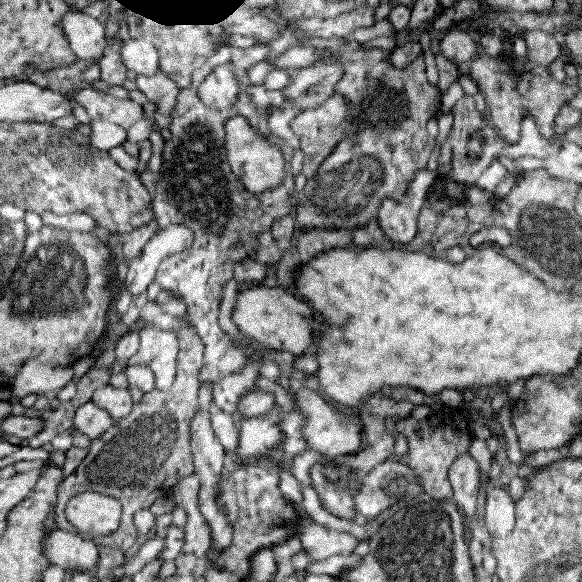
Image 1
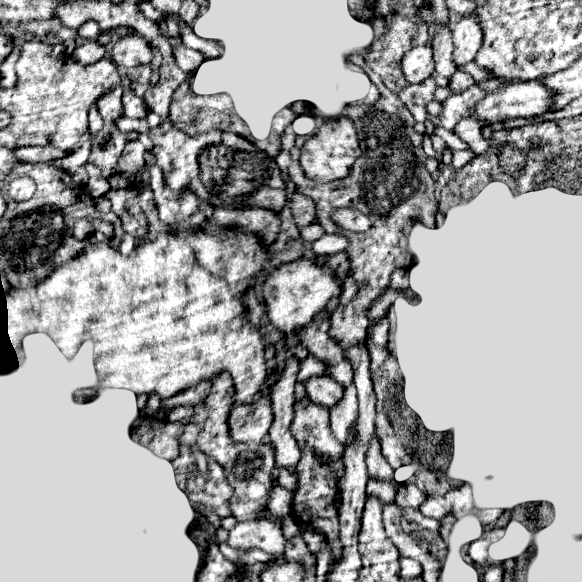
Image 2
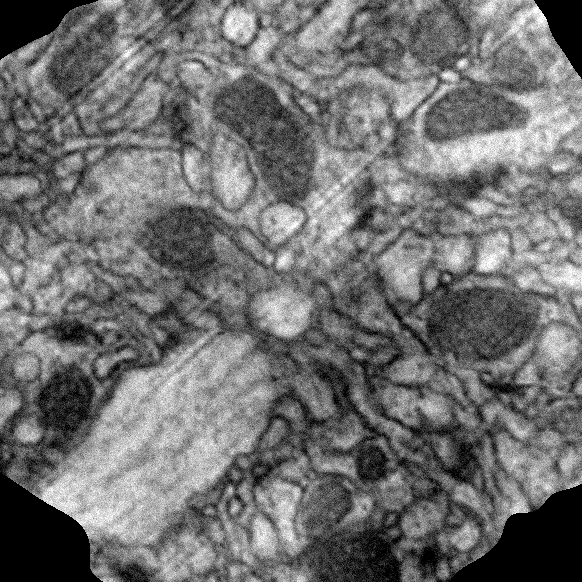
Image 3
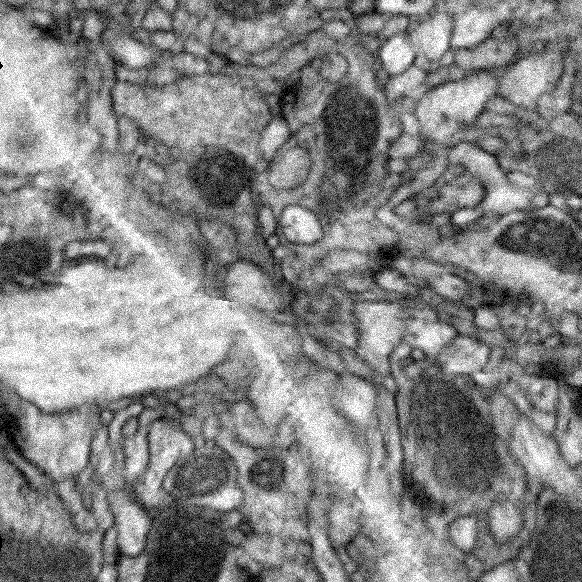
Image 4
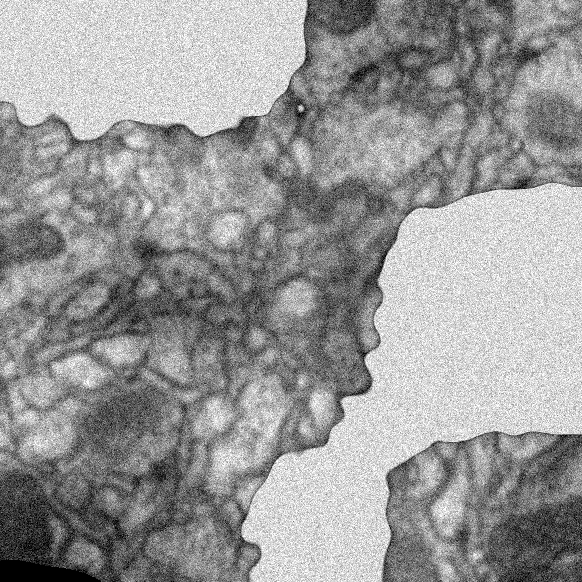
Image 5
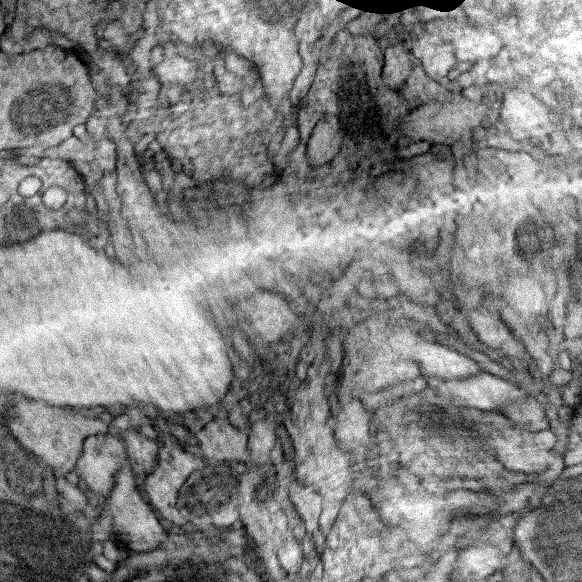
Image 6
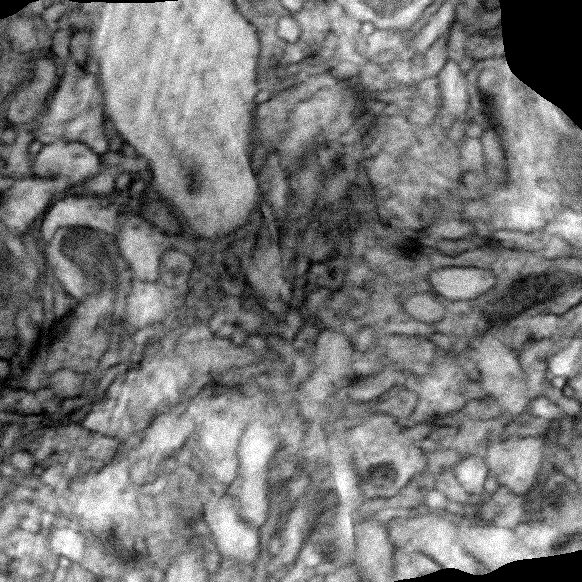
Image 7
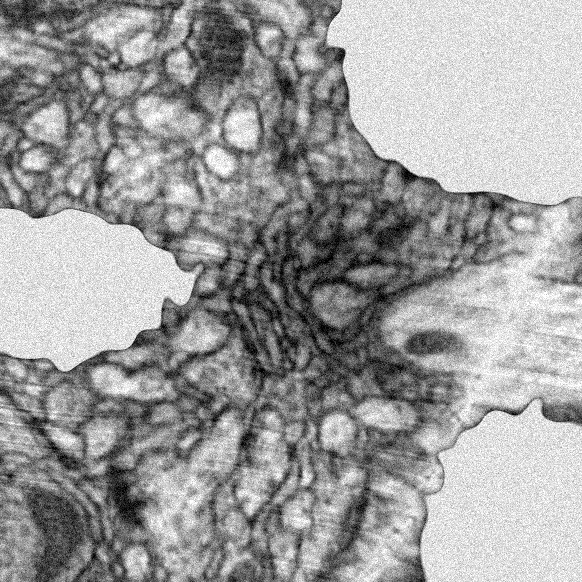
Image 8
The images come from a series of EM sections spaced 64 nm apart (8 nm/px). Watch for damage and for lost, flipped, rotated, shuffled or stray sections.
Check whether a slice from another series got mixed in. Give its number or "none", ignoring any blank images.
none

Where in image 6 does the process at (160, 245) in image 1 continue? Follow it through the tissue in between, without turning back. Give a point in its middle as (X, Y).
(491, 332)

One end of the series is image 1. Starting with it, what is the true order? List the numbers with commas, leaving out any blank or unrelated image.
1, 2, 3, 4, 5, 6, 7, 8

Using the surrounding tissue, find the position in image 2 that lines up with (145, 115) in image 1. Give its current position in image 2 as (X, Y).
(427, 114)

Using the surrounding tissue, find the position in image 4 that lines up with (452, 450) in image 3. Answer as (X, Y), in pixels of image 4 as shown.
(347, 525)

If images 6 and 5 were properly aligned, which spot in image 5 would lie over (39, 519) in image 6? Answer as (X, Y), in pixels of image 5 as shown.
(534, 519)

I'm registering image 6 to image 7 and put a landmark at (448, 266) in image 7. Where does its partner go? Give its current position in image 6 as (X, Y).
(306, 147)

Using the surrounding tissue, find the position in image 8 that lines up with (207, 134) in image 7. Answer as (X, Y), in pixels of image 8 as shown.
(472, 318)

